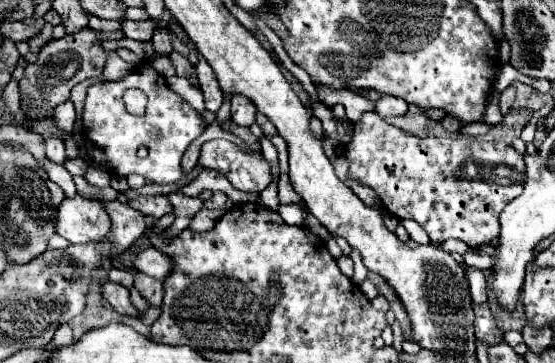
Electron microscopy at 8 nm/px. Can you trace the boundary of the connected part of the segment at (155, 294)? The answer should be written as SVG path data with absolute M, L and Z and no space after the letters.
M143 272L135 274L135 288L141 292L141 296L145 296L153 306L161 304L163 300L163 282L155 280L151 276L145 276Z

